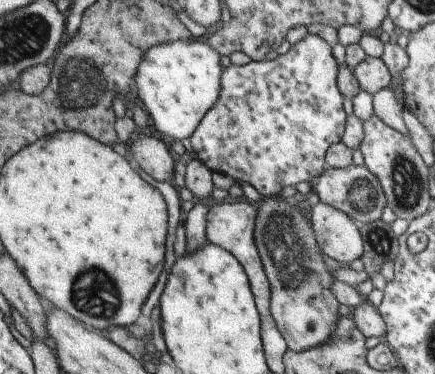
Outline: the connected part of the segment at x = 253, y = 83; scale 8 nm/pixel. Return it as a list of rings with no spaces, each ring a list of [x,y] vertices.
[[[306,35],[302,41],[295,45],[289,45],[289,49],[280,53],[272,61],[257,60],[250,63],[236,67],[236,65],[229,65],[223,69],[221,76],[221,95],[218,99],[217,105],[202,119],[201,126],[192,135],[191,144],[194,153],[198,159],[202,161],[212,172],[227,174],[235,180],[242,180],[250,183],[257,192],[262,196],[274,196],[280,194],[284,187],[298,185],[298,183],[308,182],[310,179],[320,177],[330,169],[326,162],[326,155],[330,147],[339,143],[344,139],[348,115],[344,111],[344,96],[341,93],[339,85],[340,65],[333,55],[333,48],[316,35]]]

